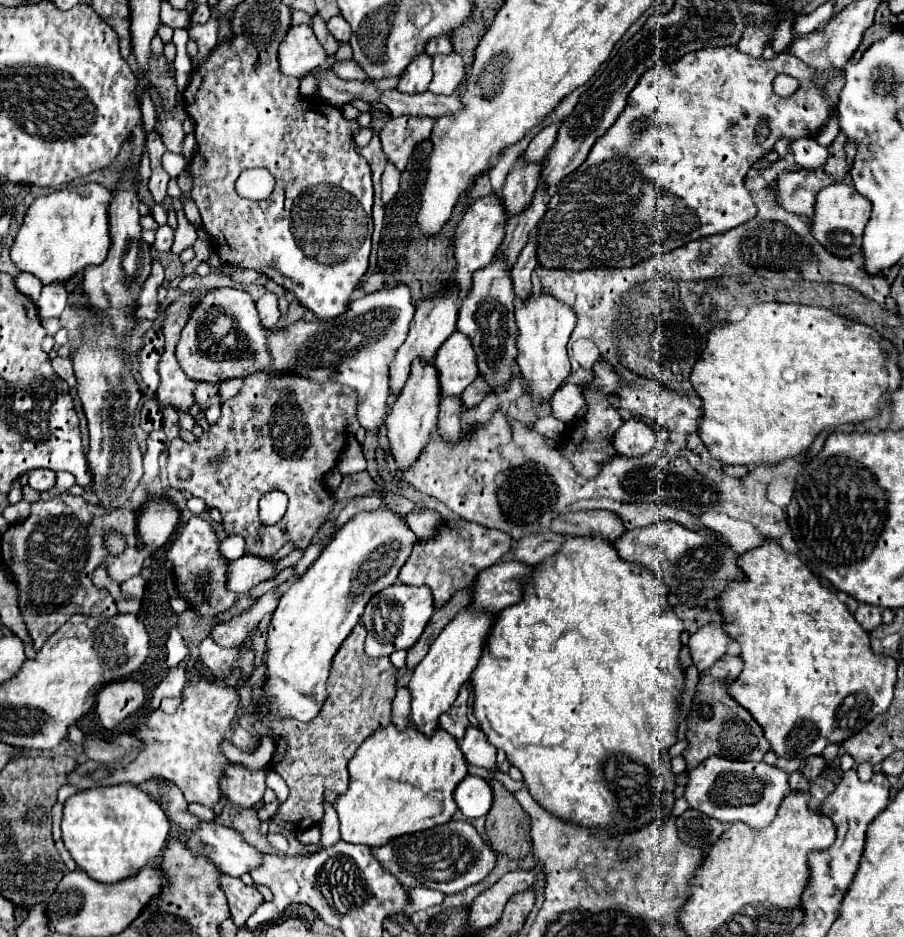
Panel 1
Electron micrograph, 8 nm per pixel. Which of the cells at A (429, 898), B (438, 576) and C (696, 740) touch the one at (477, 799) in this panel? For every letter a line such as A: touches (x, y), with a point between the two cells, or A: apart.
A: apart
B: apart
C: apart

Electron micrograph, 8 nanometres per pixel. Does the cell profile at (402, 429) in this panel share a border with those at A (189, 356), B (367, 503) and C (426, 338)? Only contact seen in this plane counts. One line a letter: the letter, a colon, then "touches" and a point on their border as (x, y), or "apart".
A: touches (385, 418)
B: apart
C: touches (410, 373)

